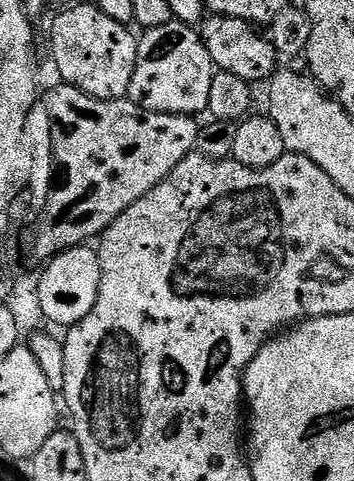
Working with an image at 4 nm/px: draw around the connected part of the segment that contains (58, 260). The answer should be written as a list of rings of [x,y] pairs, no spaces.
[[[82,244],[80,246],[70,246],[68,250],[61,251],[60,254],[53,255],[44,263],[45,271],[40,271],[38,280],[40,307],[43,308],[45,322],[54,322],[57,326],[68,328],[79,324],[95,308],[95,300],[99,300],[99,284],[101,283],[101,257],[97,255],[96,249],[92,245]]]

